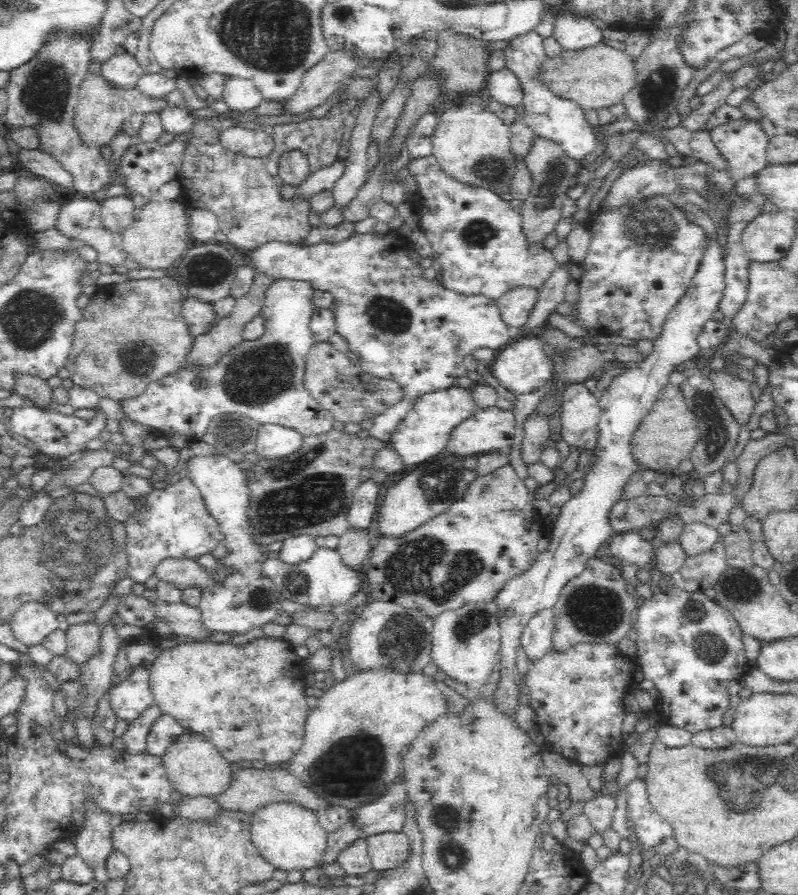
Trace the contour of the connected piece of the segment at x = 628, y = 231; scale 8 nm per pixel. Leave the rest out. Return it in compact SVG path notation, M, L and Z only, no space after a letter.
M664 194L655 195L638 195L637 197L624 196L625 200L618 205L616 202L608 201L608 198L602 202L600 210L596 213L585 213L584 224L586 231L590 234L590 246L586 250L586 258L577 265L582 268L580 278L576 279L580 293L576 302L571 306L570 316L566 316L572 324L584 328L584 330L592 330L594 334L614 335L622 338L631 339L633 341L640 341L649 339L653 341L656 339L664 326L664 322L668 313L682 300L683 296L687 294L688 288L692 288L693 280L696 274L700 272L700 266L704 262L704 256L708 254L708 248L712 246L712 242L708 239L706 232L699 224L690 221L688 215L680 208L678 202L672 202Z

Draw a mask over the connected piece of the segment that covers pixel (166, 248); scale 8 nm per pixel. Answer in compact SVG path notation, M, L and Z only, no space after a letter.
M150 200L141 208L138 220L121 235L123 250L129 260L136 262L140 269L172 270L182 258L183 253L192 246L192 237L188 233L188 210L176 202Z

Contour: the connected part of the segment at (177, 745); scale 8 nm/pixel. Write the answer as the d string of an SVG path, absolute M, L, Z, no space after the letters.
M180 734L175 742L161 757L166 778L170 781L172 790L177 790L186 796L206 795L214 796L228 788L230 774L233 766L226 761L216 748L208 743L203 734Z

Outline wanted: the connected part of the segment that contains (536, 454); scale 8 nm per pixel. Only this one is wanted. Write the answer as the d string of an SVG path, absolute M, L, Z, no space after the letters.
M530 415L527 421L524 423L524 437L520 448L520 460L522 464L527 466L527 468L532 464L541 462L541 452L544 441L549 437L549 420L544 419L544 417L538 417L538 415Z

